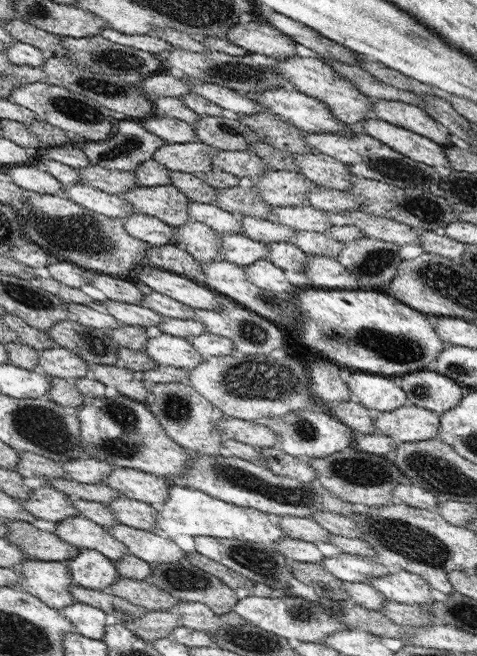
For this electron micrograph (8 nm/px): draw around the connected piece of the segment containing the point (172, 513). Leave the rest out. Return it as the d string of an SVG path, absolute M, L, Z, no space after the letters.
M171 487L167 492L167 501L155 506L156 526L151 530L155 534L162 534L168 539L176 535L191 537L231 538L254 543L271 544L286 536L279 528L278 518L271 513L264 513L252 508L235 506L222 502L201 493L201 490L193 488Z

